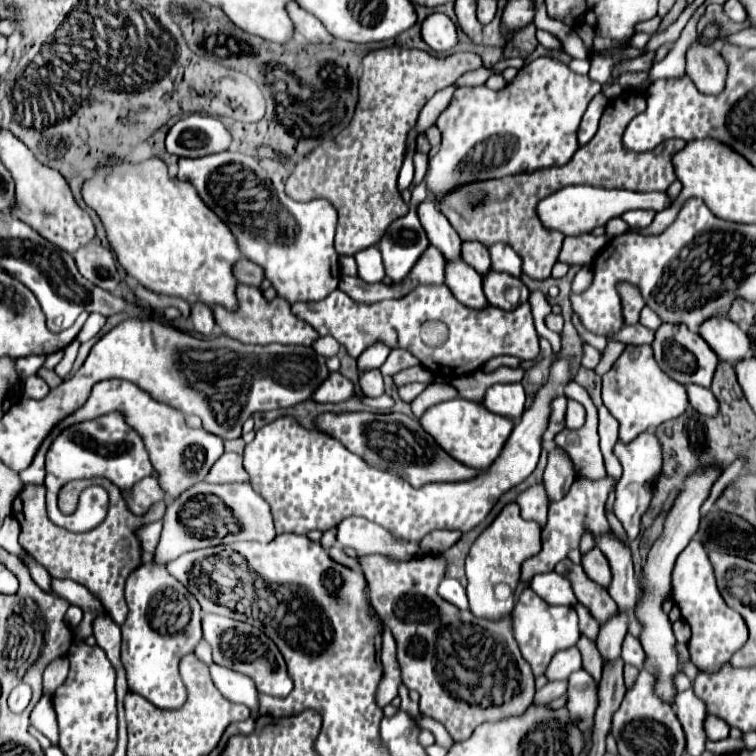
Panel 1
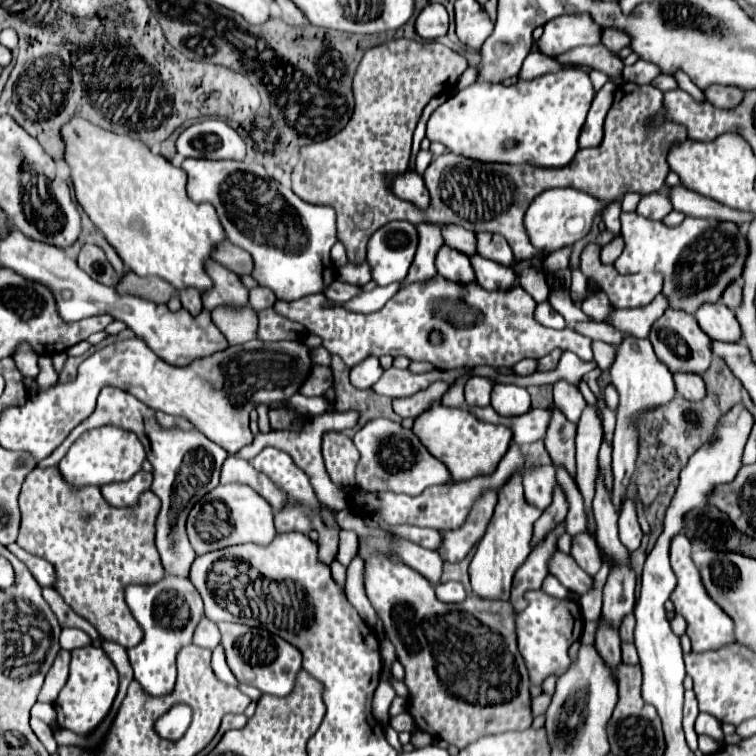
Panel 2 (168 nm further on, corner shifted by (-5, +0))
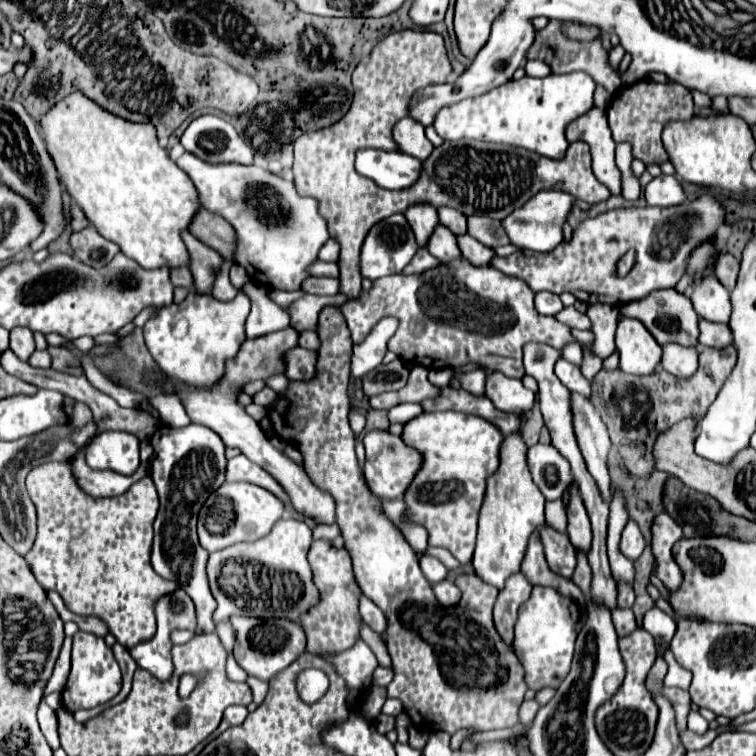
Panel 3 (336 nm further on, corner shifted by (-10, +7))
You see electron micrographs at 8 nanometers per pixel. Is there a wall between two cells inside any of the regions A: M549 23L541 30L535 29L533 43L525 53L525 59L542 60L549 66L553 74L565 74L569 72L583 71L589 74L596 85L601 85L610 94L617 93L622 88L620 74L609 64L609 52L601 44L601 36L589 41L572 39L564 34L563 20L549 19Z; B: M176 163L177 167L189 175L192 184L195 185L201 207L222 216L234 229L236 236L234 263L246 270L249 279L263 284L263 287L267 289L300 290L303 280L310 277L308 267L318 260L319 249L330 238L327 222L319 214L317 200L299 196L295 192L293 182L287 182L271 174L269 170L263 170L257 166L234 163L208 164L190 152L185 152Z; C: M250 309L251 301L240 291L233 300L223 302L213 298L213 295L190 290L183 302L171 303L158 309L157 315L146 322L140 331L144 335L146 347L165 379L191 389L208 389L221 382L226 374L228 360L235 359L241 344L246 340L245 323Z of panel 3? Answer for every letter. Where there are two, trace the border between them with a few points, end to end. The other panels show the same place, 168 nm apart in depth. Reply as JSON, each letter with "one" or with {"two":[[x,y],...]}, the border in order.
{"A":"one","B":"one","C":"one"}

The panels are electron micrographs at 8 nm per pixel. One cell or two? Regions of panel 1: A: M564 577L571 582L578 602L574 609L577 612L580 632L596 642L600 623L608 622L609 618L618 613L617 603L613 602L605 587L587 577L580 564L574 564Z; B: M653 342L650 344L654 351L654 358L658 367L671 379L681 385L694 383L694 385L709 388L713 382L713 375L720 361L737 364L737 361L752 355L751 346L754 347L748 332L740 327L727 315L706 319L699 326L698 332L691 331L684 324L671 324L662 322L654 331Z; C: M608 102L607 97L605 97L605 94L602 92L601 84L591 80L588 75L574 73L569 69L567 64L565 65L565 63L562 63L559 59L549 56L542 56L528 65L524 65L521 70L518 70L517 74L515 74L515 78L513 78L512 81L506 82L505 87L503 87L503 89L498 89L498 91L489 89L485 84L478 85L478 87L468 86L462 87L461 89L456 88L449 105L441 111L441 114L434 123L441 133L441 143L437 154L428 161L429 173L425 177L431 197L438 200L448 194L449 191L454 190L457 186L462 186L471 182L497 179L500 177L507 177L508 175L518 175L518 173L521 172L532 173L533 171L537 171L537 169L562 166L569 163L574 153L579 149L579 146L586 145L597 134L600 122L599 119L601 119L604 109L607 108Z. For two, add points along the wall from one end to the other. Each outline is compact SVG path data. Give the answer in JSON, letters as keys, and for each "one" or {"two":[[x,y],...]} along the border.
{"A":{"two":[[578,603],[580,602],[599,623]]},"B":{"two":[[698,331],[698,334],[720,360]]},"C":{"two":[[601,92],[588,103],[578,124],[577,141],[579,145]]}}

